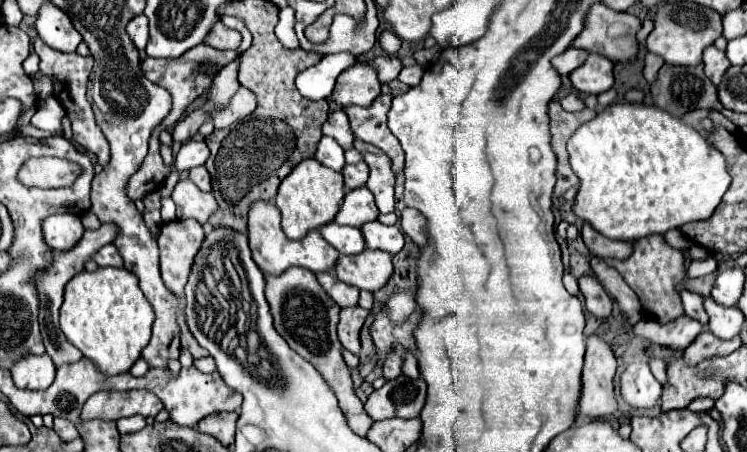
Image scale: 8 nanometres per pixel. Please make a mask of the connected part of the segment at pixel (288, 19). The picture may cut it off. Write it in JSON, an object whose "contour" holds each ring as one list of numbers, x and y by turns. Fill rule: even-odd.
{"contour":[[292,7,280,9,280,21,276,25,276,37,288,49,296,49,298,47,298,37,294,33,294,19,296,17,294,17,294,9]]}

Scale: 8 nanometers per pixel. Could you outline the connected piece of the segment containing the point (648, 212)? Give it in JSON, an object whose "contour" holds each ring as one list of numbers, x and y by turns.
{"contour":[[612,103,592,121,584,123,568,141,570,167,580,179,574,213,610,239,638,241,642,237,676,229,690,221,708,219,730,187,724,155,696,129,668,111,646,103]]}

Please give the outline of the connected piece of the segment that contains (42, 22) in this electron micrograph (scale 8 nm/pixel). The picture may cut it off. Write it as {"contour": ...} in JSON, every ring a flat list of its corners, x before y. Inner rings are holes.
{"contour":[[52,3,40,9,36,19,36,31,46,45,64,53,76,51,76,47,82,41,82,35,74,29,70,17]]}

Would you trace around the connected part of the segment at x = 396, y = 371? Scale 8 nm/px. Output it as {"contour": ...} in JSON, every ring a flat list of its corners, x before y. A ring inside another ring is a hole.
{"contour":[[394,349,388,353,384,361,384,379,394,379,402,375,402,349]]}

